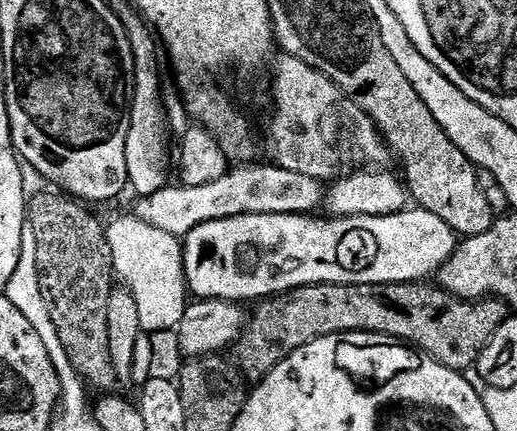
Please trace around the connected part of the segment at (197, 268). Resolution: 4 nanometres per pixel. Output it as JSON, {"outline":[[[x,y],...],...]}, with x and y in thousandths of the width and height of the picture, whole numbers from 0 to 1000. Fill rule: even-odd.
{"outline":[[[809,478],[789,480],[778,492],[762,492],[750,501],[652,501],[631,506],[617,515],[607,510],[611,503],[602,497],[584,501],[561,501],[559,497],[474,497],[472,501],[453,501],[451,506],[427,506],[412,515],[397,515],[381,524],[352,559],[356,645],[362,650],[362,673],[371,689],[389,696],[445,696],[449,701],[472,701],[470,696],[507,698],[511,691],[530,691],[542,682],[569,677],[574,666],[571,647],[578,640],[578,629],[586,622],[588,661],[596,659],[801,659],[824,652],[839,643],[851,622],[868,608],[868,599],[880,587],[884,550],[872,527],[845,497],[830,497],[830,487]],[[571,529],[586,529],[586,548]]]}

